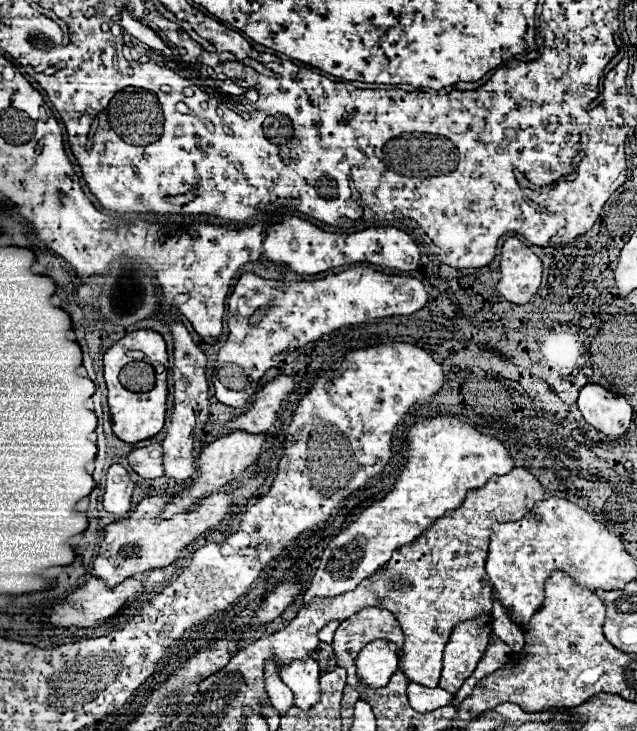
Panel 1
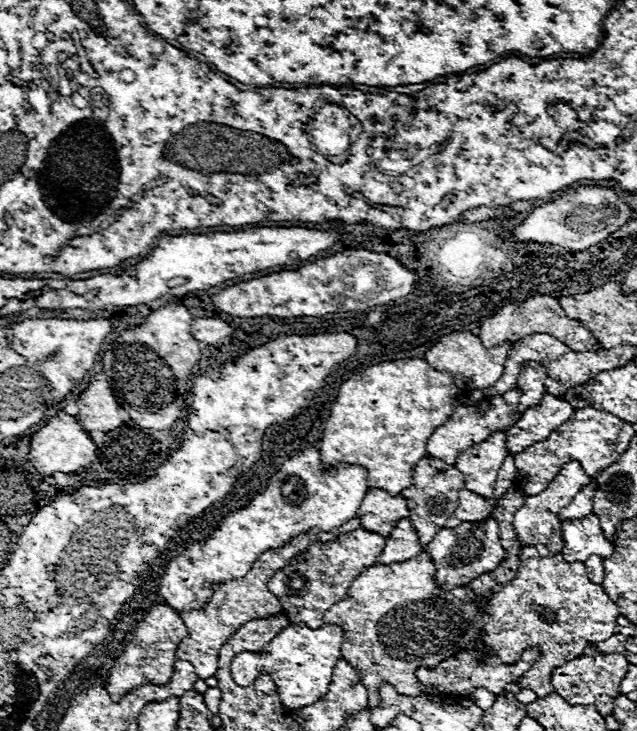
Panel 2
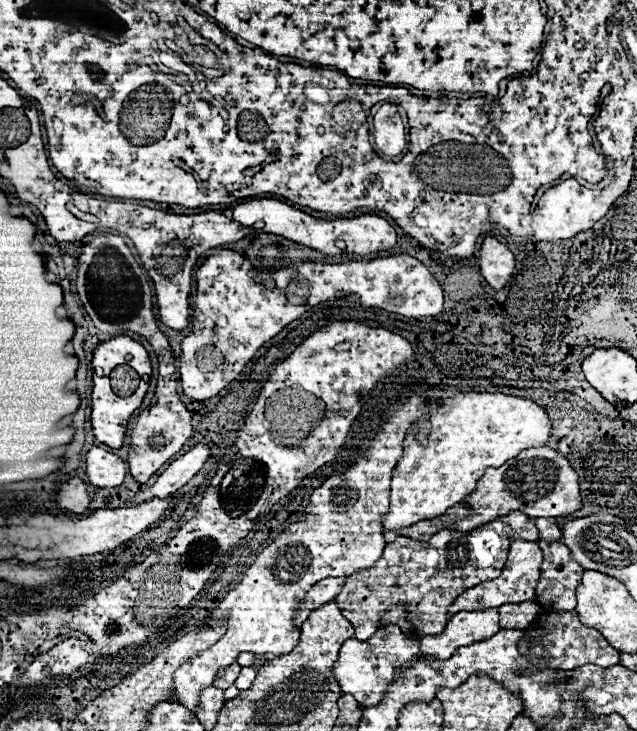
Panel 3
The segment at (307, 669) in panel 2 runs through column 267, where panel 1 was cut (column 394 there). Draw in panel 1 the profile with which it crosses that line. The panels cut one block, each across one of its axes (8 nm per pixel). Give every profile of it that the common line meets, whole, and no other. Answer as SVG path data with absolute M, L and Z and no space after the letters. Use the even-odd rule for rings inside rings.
M388 640L370 642L356 658L358 678L368 682L368 686L382 688L388 684L392 674L398 670L398 654L396 646Z

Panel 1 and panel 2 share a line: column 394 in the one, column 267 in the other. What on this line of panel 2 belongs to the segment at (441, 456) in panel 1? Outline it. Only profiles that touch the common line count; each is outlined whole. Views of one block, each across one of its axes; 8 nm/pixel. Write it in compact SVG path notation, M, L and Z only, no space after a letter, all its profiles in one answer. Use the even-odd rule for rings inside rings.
M316 446L294 452L272 474L266 488L260 490L244 508L222 518L208 538L188 544L178 558L170 560L160 578L162 602L168 602L178 614L202 608L210 598L210 582L244 576L262 552L290 542L300 532L330 532L342 526L356 516L366 492L368 474L364 466L340 462L336 468L324 468Z

